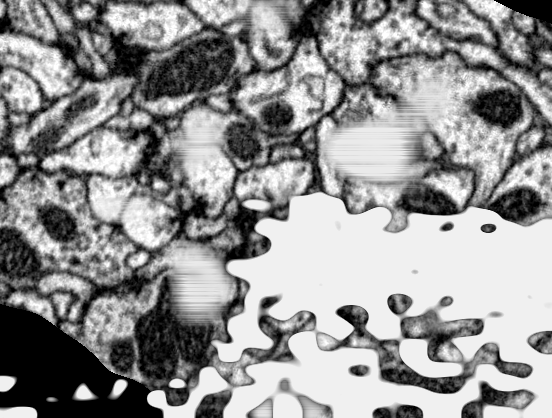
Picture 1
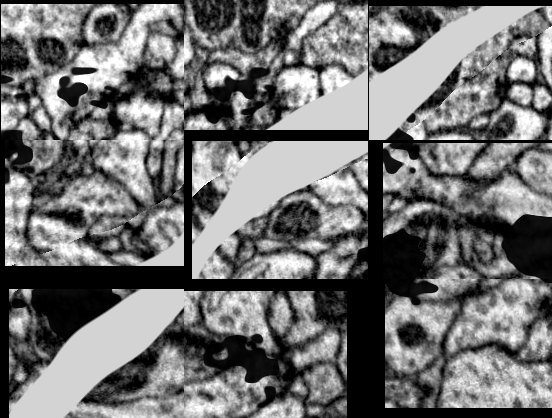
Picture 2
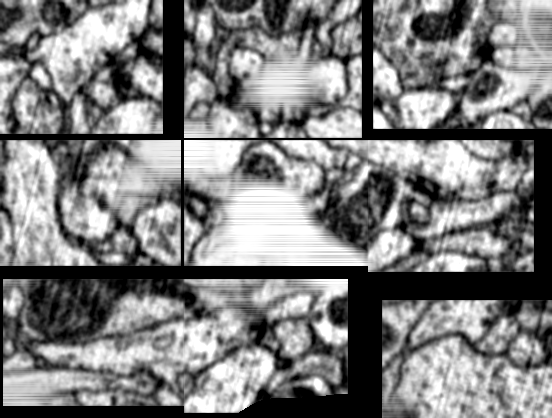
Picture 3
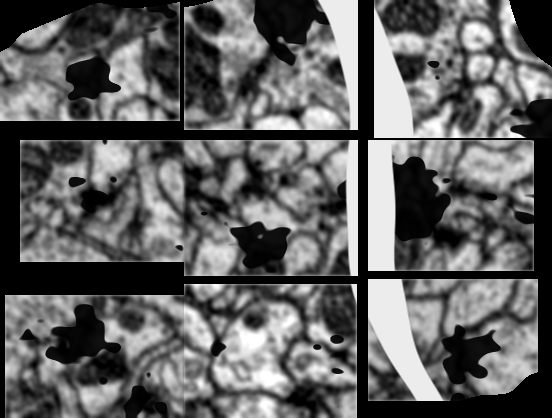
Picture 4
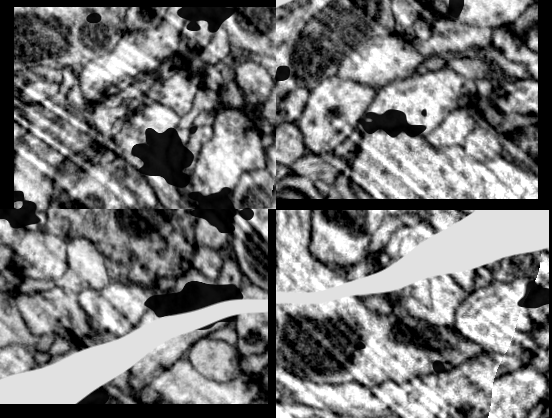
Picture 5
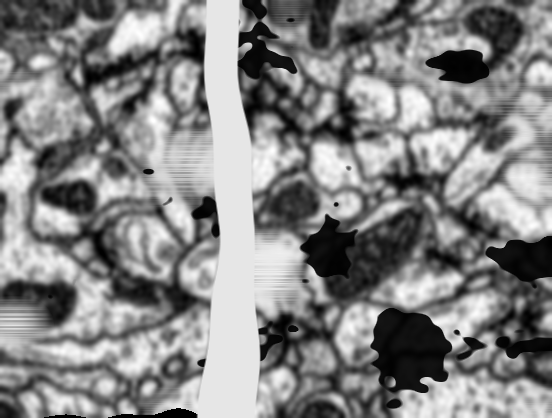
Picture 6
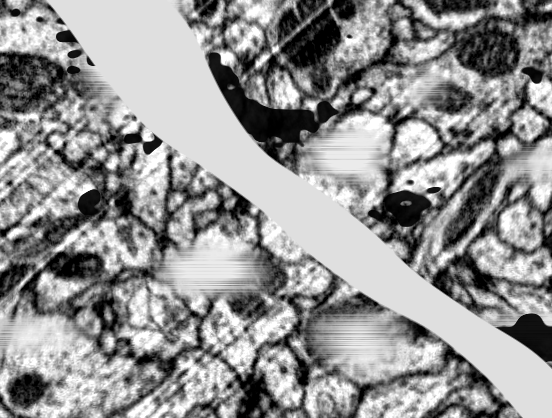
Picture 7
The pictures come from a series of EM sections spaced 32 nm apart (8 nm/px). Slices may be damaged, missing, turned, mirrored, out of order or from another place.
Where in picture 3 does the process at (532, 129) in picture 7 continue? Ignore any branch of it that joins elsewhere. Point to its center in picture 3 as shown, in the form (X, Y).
(504, 56)

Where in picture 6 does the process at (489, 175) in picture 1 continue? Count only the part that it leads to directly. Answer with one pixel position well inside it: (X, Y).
(73, 302)

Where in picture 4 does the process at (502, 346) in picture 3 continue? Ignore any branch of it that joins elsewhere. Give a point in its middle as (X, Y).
(530, 295)

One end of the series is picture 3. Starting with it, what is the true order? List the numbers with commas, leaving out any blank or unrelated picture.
3, 2, 5, 6, 4, 1, 7

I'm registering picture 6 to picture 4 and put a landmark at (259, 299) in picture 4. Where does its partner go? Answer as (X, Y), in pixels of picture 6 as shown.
(283, 223)

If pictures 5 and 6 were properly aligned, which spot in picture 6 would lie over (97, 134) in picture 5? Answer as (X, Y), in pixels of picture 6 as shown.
(93, 120)

